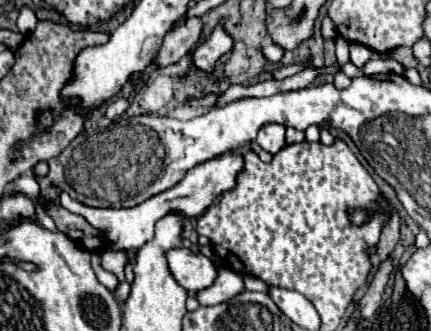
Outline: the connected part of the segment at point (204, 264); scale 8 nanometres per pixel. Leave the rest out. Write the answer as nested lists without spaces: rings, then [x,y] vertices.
[[[179,247],[167,253],[167,261],[173,277],[187,291],[197,293],[215,281],[217,269],[211,263],[211,259],[207,259],[203,253],[195,253],[191,249]]]

